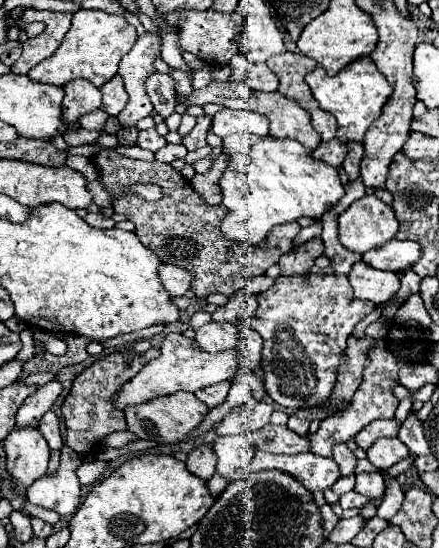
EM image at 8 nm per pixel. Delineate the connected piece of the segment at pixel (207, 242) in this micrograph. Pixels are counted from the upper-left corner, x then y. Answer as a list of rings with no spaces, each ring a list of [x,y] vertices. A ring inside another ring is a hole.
[[[113,149],[99,151],[93,159],[93,165],[107,187],[109,193],[115,193],[120,198],[113,202],[115,213],[122,213],[135,223],[135,233],[143,241],[145,247],[151,247],[163,263],[173,263],[187,267],[195,279],[191,289],[197,297],[205,299],[211,293],[223,293],[233,295],[239,289],[245,289],[253,277],[263,275],[273,263],[279,261],[283,253],[287,253],[293,247],[293,239],[299,233],[299,223],[287,223],[273,227],[267,237],[257,243],[235,243],[227,241],[221,231],[221,221],[225,217],[225,207],[207,205],[201,195],[197,195],[191,185],[167,163],[147,163],[147,161],[135,161],[127,159]],[[137,183],[151,183],[159,185],[163,189],[163,197],[159,201],[147,202],[131,192],[131,187]]]

